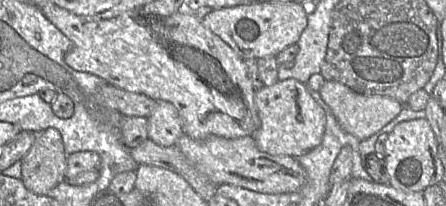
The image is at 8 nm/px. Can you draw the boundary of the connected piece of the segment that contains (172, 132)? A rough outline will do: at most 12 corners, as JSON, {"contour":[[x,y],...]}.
{"contour":[[156,101],[148,120],[148,137],[173,147],[183,134],[175,106]]}

